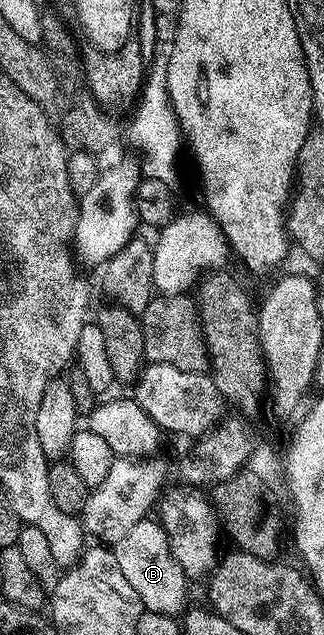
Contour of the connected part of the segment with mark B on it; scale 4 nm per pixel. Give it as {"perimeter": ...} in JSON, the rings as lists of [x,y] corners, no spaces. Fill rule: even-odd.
{"perimeter":[[[146,518],[135,522],[135,526],[131,526],[131,530],[127,530],[127,534],[123,534],[123,538],[119,538],[117,543],[112,545],[112,549],[115,562],[119,562],[119,570],[123,570],[123,578],[127,578],[135,594],[139,594],[144,611],[172,617],[186,611],[187,577],[179,562],[173,557],[165,529],[156,519]]]}

